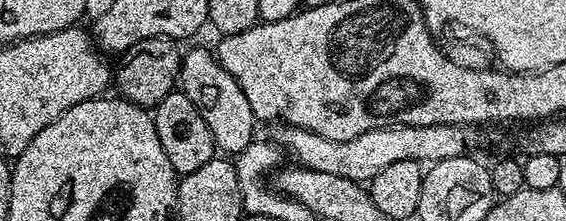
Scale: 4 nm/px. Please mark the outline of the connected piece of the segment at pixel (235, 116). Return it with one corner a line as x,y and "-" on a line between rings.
206,49
185,50
180,70
180,92
192,99
204,123
208,123
215,150
226,155
237,155
256,140
256,118
252,107
248,107
248,95
240,91
240,83
236,83
236,79
232,79
232,75
224,71
211,50
210,53

